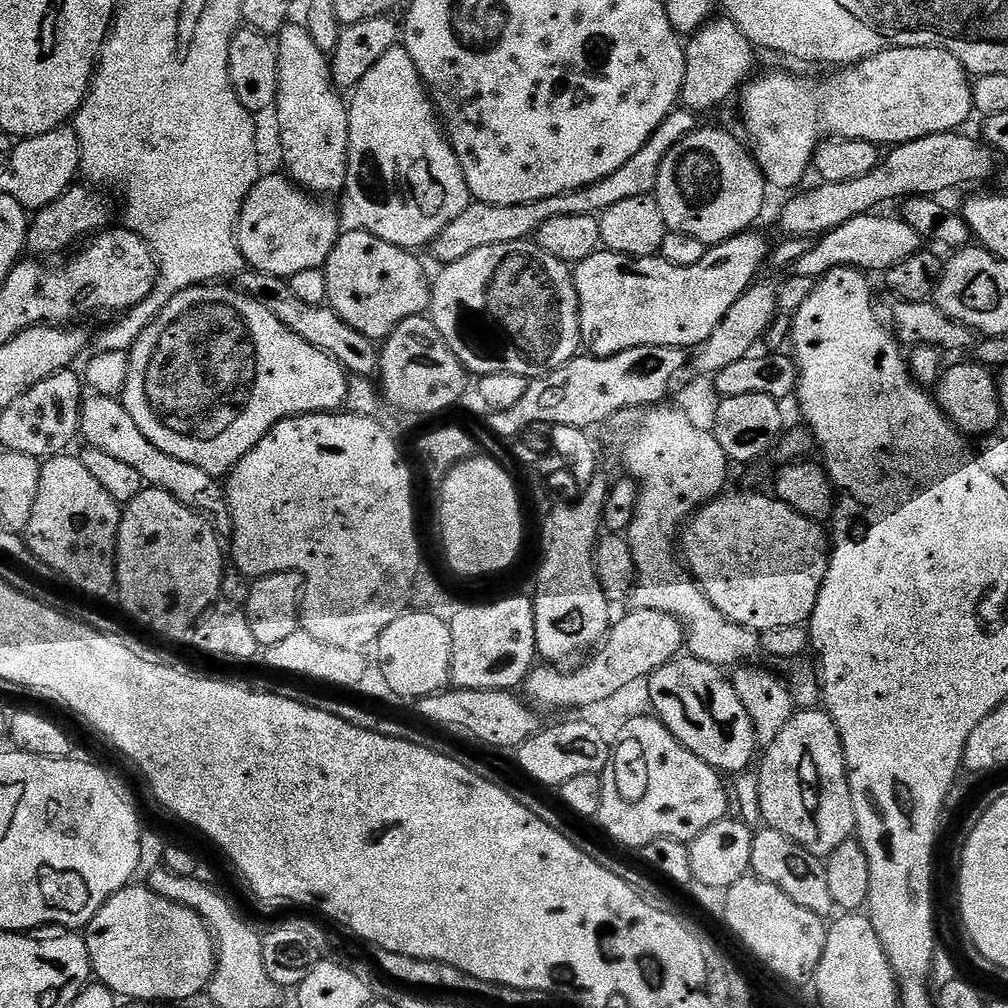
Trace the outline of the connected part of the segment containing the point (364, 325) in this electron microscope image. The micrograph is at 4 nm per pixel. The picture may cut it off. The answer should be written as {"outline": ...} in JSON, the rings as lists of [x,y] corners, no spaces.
{"outline":[[[347,232],[337,239],[330,258],[323,266],[328,287],[327,303],[342,318],[342,322],[354,326],[358,334],[366,334],[366,338],[380,342],[406,318],[423,316],[429,311],[432,302],[430,276],[428,280],[427,274],[424,273],[424,264],[416,257],[419,255],[415,251],[394,246],[378,238],[373,232]]]}

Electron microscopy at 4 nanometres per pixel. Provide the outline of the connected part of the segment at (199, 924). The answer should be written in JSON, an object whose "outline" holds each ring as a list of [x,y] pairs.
{"outline":[[[129,886],[124,888],[118,894],[114,894],[102,906],[102,910],[98,910],[98,914],[94,914],[94,918],[88,927],[83,929],[82,935],[84,938],[84,945],[88,951],[88,960],[92,964],[92,976],[95,977],[99,983],[104,984],[115,992],[117,997],[128,1000],[192,1000],[199,992],[203,993],[208,987],[208,983],[212,981],[212,976],[216,972],[216,945],[214,937],[204,919],[194,910],[190,910],[186,906],[176,904],[172,900],[162,898],[158,894],[154,894],[151,888],[147,886]]]}

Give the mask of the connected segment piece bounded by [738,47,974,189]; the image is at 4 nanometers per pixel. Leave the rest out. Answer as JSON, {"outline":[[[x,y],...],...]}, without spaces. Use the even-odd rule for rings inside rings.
{"outline":[[[888,48],[876,56],[867,56],[860,63],[847,65],[843,70],[837,72],[840,72],[837,76],[824,76],[820,81],[807,80],[804,76],[791,76],[788,72],[768,72],[765,76],[757,75],[749,80],[739,93],[738,100],[740,99],[740,112],[744,115],[744,128],[748,131],[749,138],[752,139],[751,151],[754,153],[756,165],[764,173],[765,181],[771,187],[772,184],[776,188],[793,187],[792,189],[795,189],[797,187],[795,184],[800,180],[800,144],[819,146],[826,140],[839,138],[842,140],[865,140],[877,146],[885,146],[884,144],[895,146],[918,138],[926,138],[933,132],[954,132],[963,129],[963,124],[971,116],[974,116],[972,107],[973,81],[970,79],[970,74],[962,66],[962,62],[958,62],[958,58],[954,58],[954,54],[950,54],[941,48]]]}

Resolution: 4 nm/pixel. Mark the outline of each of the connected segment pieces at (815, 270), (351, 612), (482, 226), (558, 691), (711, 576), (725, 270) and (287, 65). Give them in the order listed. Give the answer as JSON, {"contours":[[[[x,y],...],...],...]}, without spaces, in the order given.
{"contours":[[[[880,214],[855,216],[840,228],[826,232],[813,243],[812,248],[794,266],[795,275],[819,278],[832,268],[858,268],[865,274],[883,274],[898,262],[921,251],[922,238],[899,218],[883,220]]],[[[344,410],[287,416],[270,429],[266,438],[262,438],[262,442],[258,442],[250,454],[236,463],[226,480],[228,509],[233,527],[230,556],[236,559],[235,571],[249,578],[269,576],[275,572],[300,573],[305,579],[300,598],[300,628],[310,634],[310,638],[318,638],[318,642],[326,642],[326,646],[338,646],[338,650],[360,652],[364,648],[371,649],[382,630],[394,622],[396,612],[403,607],[408,586],[418,581],[416,571],[420,568],[420,544],[416,541],[416,512],[412,509],[412,472],[396,444],[399,444],[397,437],[386,434],[378,422],[370,422],[370,418],[358,418]]],[[[673,110],[662,122],[662,126],[658,126],[656,133],[648,139],[646,146],[642,146],[642,150],[638,150],[638,154],[634,154],[634,158],[626,162],[626,166],[618,166],[618,170],[614,170],[610,178],[599,180],[585,188],[554,194],[554,198],[542,198],[538,202],[518,206],[469,203],[468,208],[462,210],[462,214],[458,214],[458,218],[454,218],[454,222],[450,222],[446,230],[442,230],[442,234],[432,239],[430,253],[432,252],[433,258],[437,260],[437,265],[453,264],[458,262],[458,258],[466,258],[466,254],[474,254],[474,250],[482,250],[482,246],[502,246],[535,237],[537,230],[546,222],[550,222],[550,218],[562,218],[570,214],[596,216],[626,198],[638,198],[655,193],[662,158],[666,158],[666,154],[670,154],[672,147],[682,142],[682,138],[696,131],[696,120],[698,116],[695,112]]],[[[633,607],[631,611],[626,613],[617,624],[615,621],[609,627],[607,636],[604,637],[599,647],[587,657],[589,660],[581,668],[574,669],[572,673],[563,672],[560,669],[563,667],[560,666],[533,668],[522,685],[523,695],[540,710],[545,710],[544,708],[592,708],[595,704],[606,703],[611,696],[618,695],[623,688],[630,687],[635,680],[643,681],[654,675],[659,668],[666,666],[671,660],[677,659],[685,651],[686,633],[681,620],[670,614],[662,614],[662,610],[642,610]]],[[[748,492],[745,496],[728,496],[729,494],[721,494],[714,500],[708,501],[682,529],[682,559],[691,572],[692,577],[700,583],[700,588],[706,594],[706,598],[710,598],[710,602],[714,602],[714,606],[718,606],[718,610],[722,610],[722,614],[726,614],[726,618],[730,622],[738,622],[738,626],[750,626],[756,632],[762,633],[768,630],[778,630],[779,627],[798,627],[807,625],[812,618],[812,611],[818,602],[818,594],[822,590],[822,582],[826,578],[826,570],[828,569],[828,557],[830,555],[830,536],[827,531],[824,532],[819,523],[810,518],[806,518],[802,514],[798,514],[790,506],[786,506],[781,500],[777,500],[775,495],[759,496],[756,492]]],[[[756,230],[741,232],[739,236],[724,240],[720,244],[709,247],[704,253],[702,262],[698,262],[694,266],[674,266],[670,262],[660,259],[659,255],[655,256],[623,256],[617,252],[607,250],[598,250],[590,258],[581,260],[574,268],[574,279],[576,281],[576,293],[578,294],[578,302],[580,303],[580,338],[586,345],[587,351],[594,356],[613,356],[619,352],[625,352],[631,348],[638,346],[678,346],[685,350],[695,350],[701,344],[706,343],[710,338],[710,334],[714,334],[714,330],[718,326],[718,322],[722,322],[722,318],[730,310],[730,306],[734,306],[734,302],[745,290],[752,287],[757,279],[756,271],[761,267],[765,267],[766,261],[770,255],[770,243],[764,236],[759,236]]],[[[289,22],[280,29],[280,35],[275,37],[276,57],[278,58],[278,94],[274,105],[274,113],[276,112],[276,124],[280,127],[280,148],[284,151],[284,164],[287,175],[293,184],[300,185],[301,188],[312,194],[320,194],[316,192],[340,192],[345,191],[344,183],[346,182],[346,174],[348,173],[348,104],[346,103],[339,91],[334,90],[332,83],[332,69],[330,67],[329,57],[322,50],[318,50],[318,46],[314,46],[314,38],[310,38],[307,27],[303,23],[295,24]]]]}

